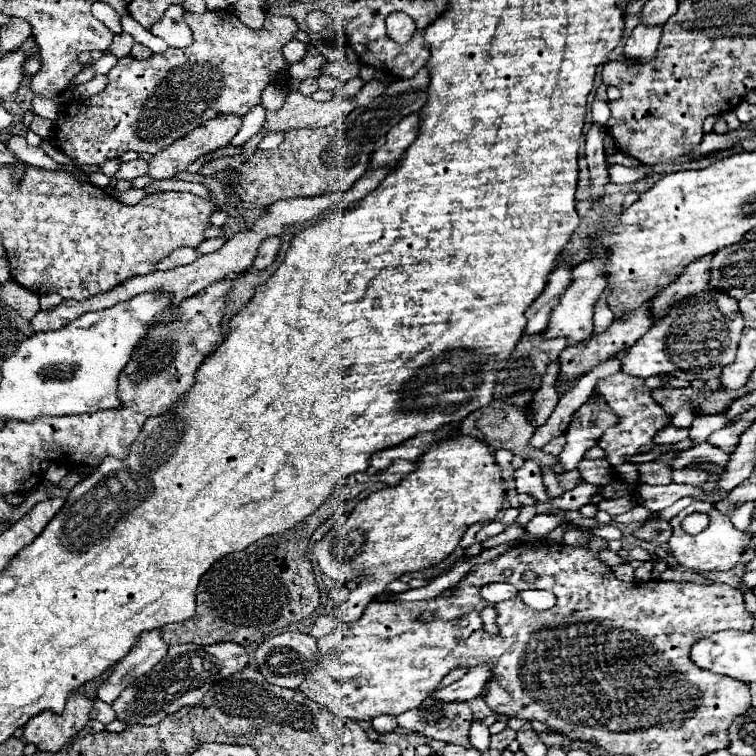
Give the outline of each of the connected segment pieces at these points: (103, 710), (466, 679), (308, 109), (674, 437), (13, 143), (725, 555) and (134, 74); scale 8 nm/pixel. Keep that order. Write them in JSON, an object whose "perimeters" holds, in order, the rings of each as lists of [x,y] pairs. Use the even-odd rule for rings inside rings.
{"perimeters":[[[[94,699],[94,707],[90,711],[90,719],[98,719],[104,725],[108,725],[108,723],[112,723],[116,719],[116,713],[108,703],[102,703],[100,699]]],[[[476,667],[470,669],[462,679],[448,687],[440,687],[430,693],[432,699],[436,701],[446,701],[446,703],[458,703],[458,701],[470,701],[474,697],[480,697],[484,693],[484,685],[488,677],[492,675],[492,669],[488,667]]],[[[290,93],[286,103],[276,111],[266,111],[266,121],[262,131],[276,133],[276,131],[290,131],[290,129],[314,129],[326,127],[332,121],[348,115],[350,99],[346,97],[332,97],[326,103],[312,101],[302,93]]],[[[668,425],[662,429],[662,433],[656,437],[654,445],[664,445],[664,443],[678,443],[682,439],[688,437],[688,427],[674,427],[674,425]]],[[[8,135],[6,139],[6,147],[24,163],[28,165],[36,165],[36,167],[46,167],[46,169],[60,169],[56,161],[52,161],[42,147],[34,147],[30,145],[24,137],[20,135]]],[[[694,501],[694,503],[688,505],[686,509],[682,509],[680,515],[672,517],[672,519],[670,519],[670,525],[672,525],[672,529],[674,529],[674,533],[672,533],[672,537],[670,537],[670,545],[672,545],[670,551],[672,551],[674,559],[676,559],[680,565],[684,565],[684,567],[688,567],[688,569],[694,569],[694,571],[728,571],[728,569],[732,569],[732,567],[740,561],[740,557],[742,557],[742,553],[746,551],[748,543],[752,541],[752,535],[750,535],[750,533],[738,531],[738,529],[730,523],[730,519],[724,517],[724,515],[722,515],[712,503],[708,503],[708,501]],[[694,511],[708,513],[708,515],[710,515],[710,525],[708,525],[708,529],[704,529],[704,531],[698,533],[698,535],[688,535],[688,533],[682,531],[680,523],[682,523],[682,519],[684,519],[686,515],[690,515],[690,513],[694,513]]],[[[206,11],[202,15],[184,13],[184,19],[194,31],[192,45],[184,49],[168,47],[166,55],[152,55],[144,61],[124,57],[106,75],[108,83],[104,91],[84,101],[72,101],[64,107],[62,115],[56,121],[54,139],[60,151],[72,163],[84,167],[102,165],[104,161],[116,159],[126,151],[154,155],[220,113],[246,115],[250,107],[260,103],[260,95],[262,89],[268,85],[270,73],[278,69],[288,69],[288,63],[282,57],[282,47],[290,39],[294,39],[294,33],[298,31],[296,21],[292,21],[290,17],[266,15],[264,27],[258,31],[248,29],[230,11]]]]}

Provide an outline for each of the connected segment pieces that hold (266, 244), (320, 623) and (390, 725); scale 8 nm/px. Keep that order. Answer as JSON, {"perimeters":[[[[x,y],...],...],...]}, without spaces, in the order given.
{"perimeters":[[[[266,237],[262,241],[262,245],[258,247],[258,253],[256,253],[256,259],[254,259],[252,267],[266,269],[268,265],[272,265],[272,261],[276,259],[278,249],[280,249],[280,239],[278,237]]],[[[320,615],[320,617],[314,621],[314,627],[312,627],[310,635],[312,635],[314,639],[320,639],[320,637],[328,635],[330,631],[334,631],[334,629],[338,627],[338,623],[340,623],[340,621],[338,621],[334,615]]],[[[380,715],[380,717],[374,717],[374,719],[372,719],[372,727],[374,727],[376,731],[382,731],[382,733],[392,731],[396,725],[398,725],[398,723],[396,723],[396,717],[394,717],[394,715]]]]}

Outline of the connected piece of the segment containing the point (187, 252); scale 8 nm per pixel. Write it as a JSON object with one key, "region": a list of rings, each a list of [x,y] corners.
{"region":[[[180,247],[174,253],[170,253],[168,259],[160,261],[158,269],[170,269],[170,267],[178,267],[178,265],[188,265],[194,263],[198,259],[198,251],[192,247]]]}

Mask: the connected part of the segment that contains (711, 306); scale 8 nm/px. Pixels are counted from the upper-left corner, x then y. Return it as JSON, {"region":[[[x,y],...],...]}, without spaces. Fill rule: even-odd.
{"region":[[[710,289],[706,297],[684,297],[672,305],[664,317],[658,317],[648,333],[626,351],[622,359],[622,371],[646,379],[658,373],[706,371],[712,367],[726,367],[736,357],[742,329],[744,317],[738,311],[738,299],[730,297],[726,291]]]}

